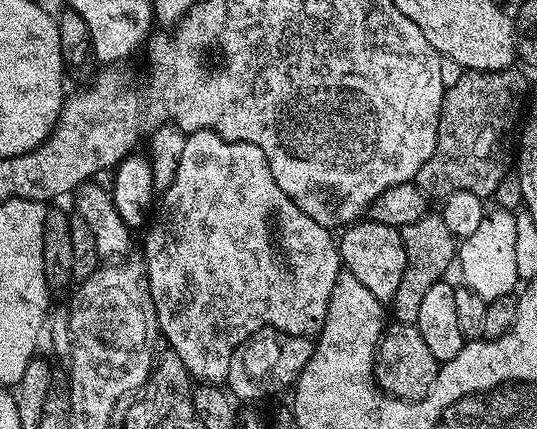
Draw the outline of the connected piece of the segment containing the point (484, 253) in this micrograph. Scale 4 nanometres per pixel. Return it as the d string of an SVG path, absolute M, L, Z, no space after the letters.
M491 210L484 217L484 221L480 221L480 229L476 229L476 233L472 233L472 237L461 240L456 251L456 267L457 270L462 270L461 282L487 301L511 294L520 283L516 269L516 221L514 217L513 210Z

